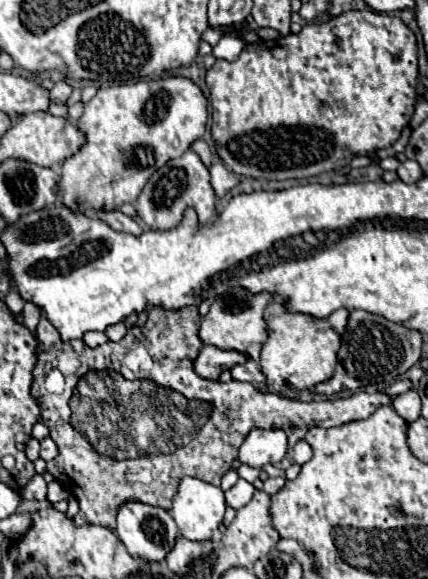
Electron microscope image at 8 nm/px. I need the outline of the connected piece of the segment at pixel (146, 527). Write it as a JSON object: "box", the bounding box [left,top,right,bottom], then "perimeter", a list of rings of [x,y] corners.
{"box":[117,503,181,561],"perimeter":[[[125,503],[121,511],[117,513],[117,537],[125,543],[127,551],[133,557],[145,559],[145,561],[163,561],[167,553],[175,547],[177,537],[181,537],[179,527],[175,525],[173,517],[161,509],[161,507],[149,507],[145,503]]]}

